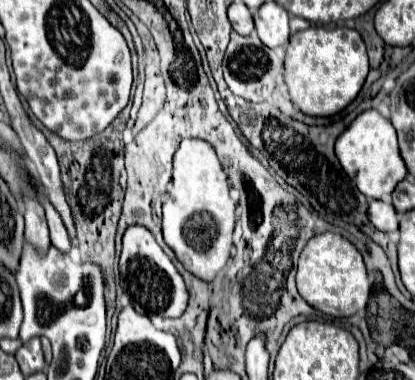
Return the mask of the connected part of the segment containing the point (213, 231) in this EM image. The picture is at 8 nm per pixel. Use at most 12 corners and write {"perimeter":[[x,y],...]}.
{"perimeter":[[184,139],[162,207],[182,265],[216,279],[236,203],[212,145]]}

